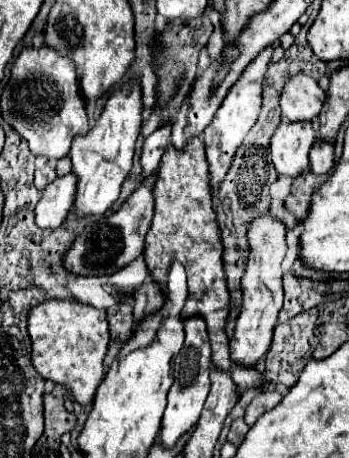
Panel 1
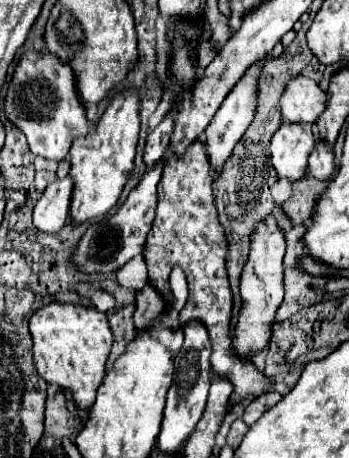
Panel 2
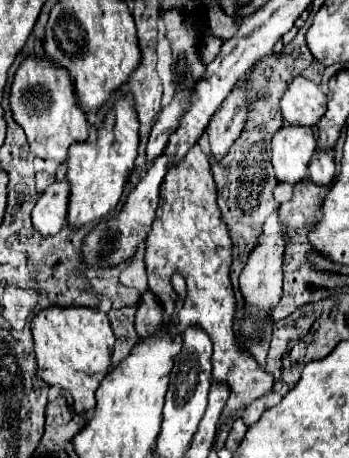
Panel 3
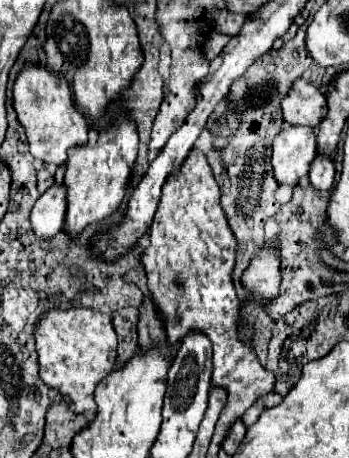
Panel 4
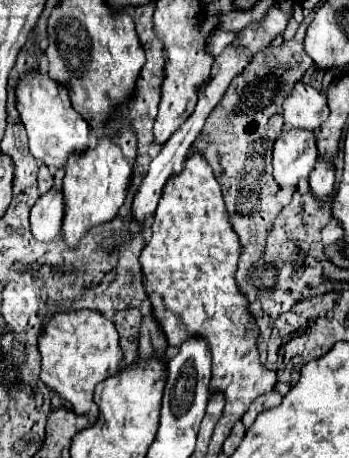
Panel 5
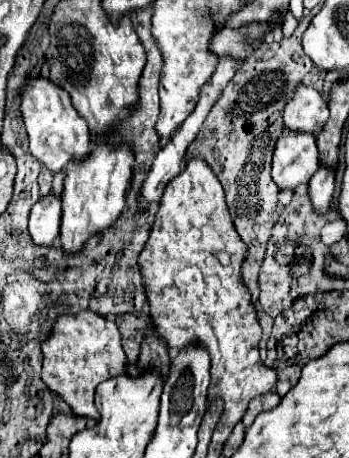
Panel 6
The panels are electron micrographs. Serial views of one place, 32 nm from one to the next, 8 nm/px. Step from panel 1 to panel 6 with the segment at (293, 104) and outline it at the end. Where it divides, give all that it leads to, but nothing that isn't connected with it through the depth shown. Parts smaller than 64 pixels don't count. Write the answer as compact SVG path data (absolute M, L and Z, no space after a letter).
M300 84L284 108L286 128L318 134L326 120L328 120L328 104L324 96L312 86Z

